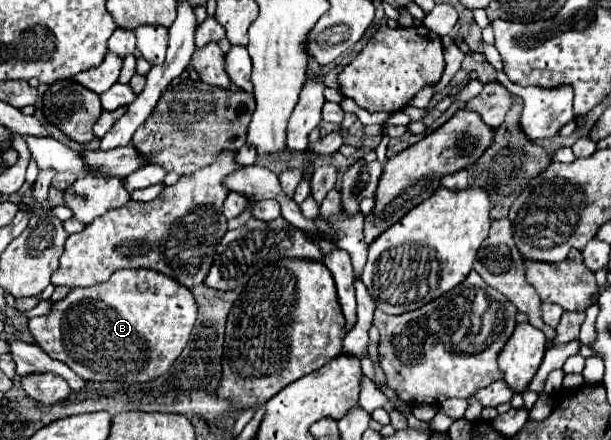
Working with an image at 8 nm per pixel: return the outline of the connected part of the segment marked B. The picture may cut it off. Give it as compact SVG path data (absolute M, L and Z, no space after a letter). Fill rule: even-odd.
M124 268L116 270L108 282L88 288L72 288L64 300L52 304L48 314L30 318L28 332L32 334L36 346L40 346L48 356L70 366L84 380L136 384L156 380L172 368L188 344L196 314L198 306L192 292L186 286L180 286L174 278L156 270Z

